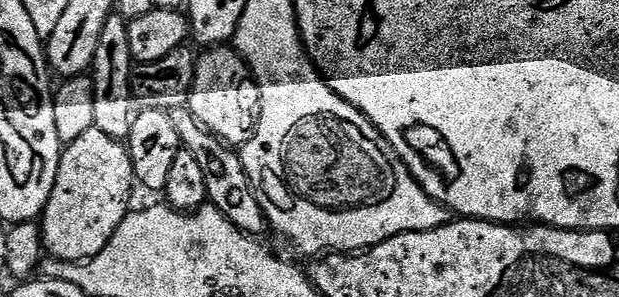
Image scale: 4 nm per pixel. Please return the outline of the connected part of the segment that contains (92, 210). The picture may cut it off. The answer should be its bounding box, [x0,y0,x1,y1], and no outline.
[39,129,135,263]

